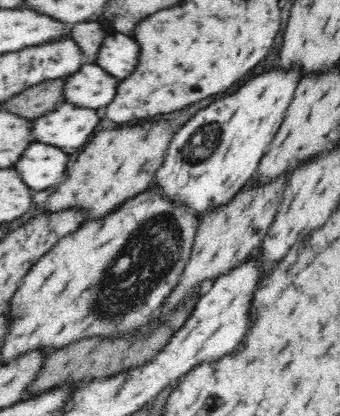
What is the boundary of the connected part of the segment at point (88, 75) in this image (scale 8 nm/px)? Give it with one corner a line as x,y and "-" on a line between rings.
84,65
78,73
70,75
64,83
64,103
78,107
98,109
108,105
114,99
118,81
112,75
106,75
98,65

